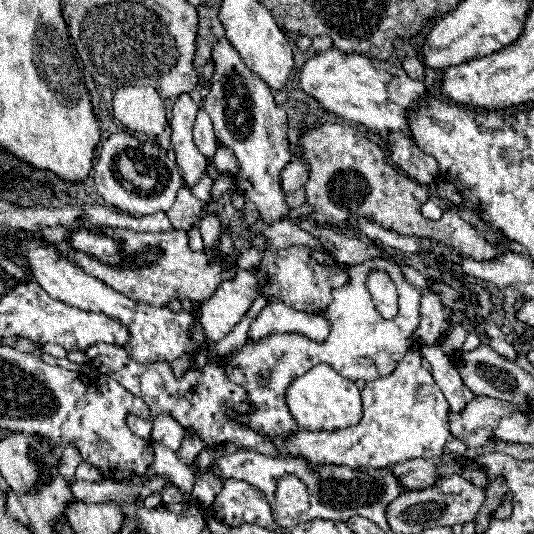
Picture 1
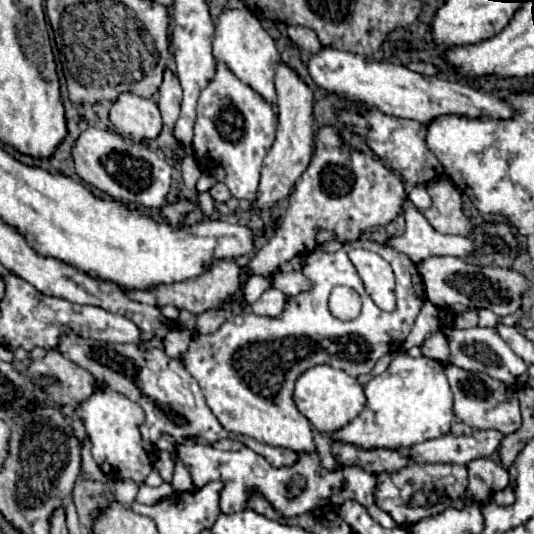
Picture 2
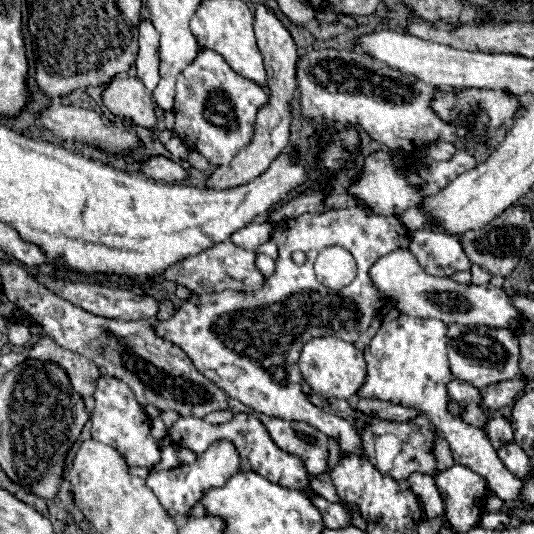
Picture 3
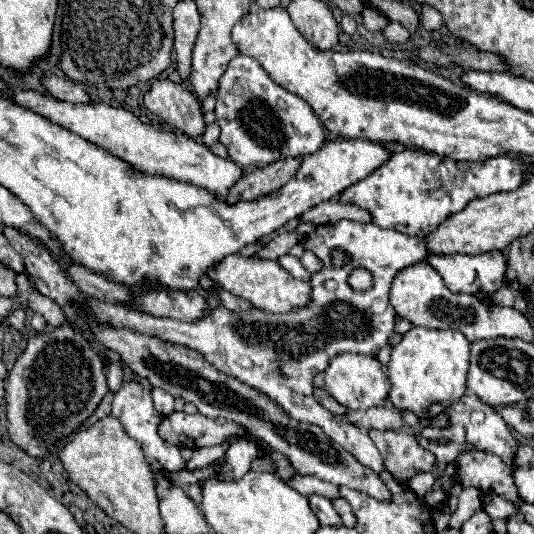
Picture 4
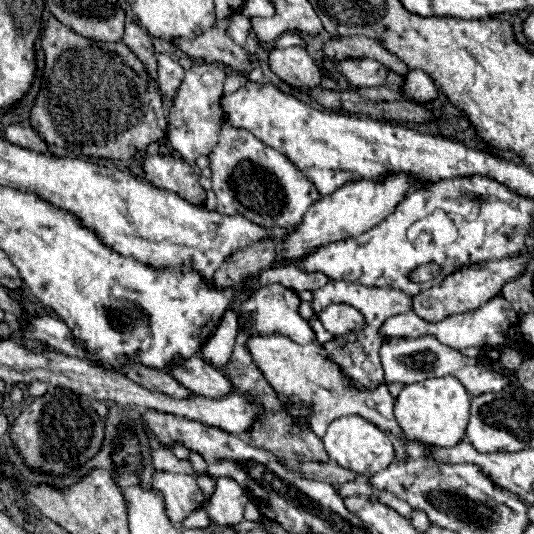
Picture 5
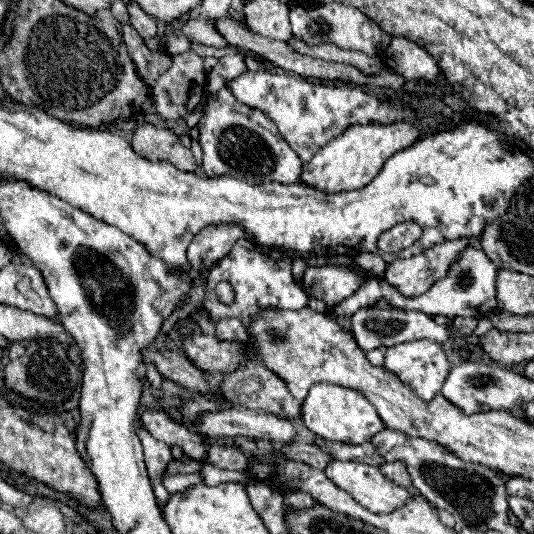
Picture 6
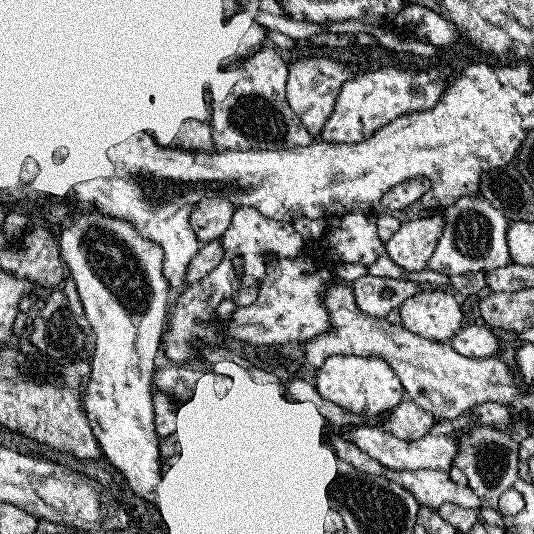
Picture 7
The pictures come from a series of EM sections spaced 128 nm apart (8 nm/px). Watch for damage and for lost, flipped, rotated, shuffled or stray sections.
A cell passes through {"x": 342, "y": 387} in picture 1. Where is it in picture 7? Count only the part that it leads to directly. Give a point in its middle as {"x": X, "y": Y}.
{"x": 369, "y": 388}

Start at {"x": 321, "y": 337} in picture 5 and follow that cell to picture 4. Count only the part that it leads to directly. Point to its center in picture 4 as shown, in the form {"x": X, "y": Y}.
{"x": 311, "y": 262}

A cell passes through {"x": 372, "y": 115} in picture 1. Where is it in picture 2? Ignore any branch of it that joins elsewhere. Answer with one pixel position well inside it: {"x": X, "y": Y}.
{"x": 393, "y": 88}

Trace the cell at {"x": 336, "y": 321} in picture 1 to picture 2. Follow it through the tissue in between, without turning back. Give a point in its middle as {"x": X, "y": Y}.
{"x": 248, "y": 370}

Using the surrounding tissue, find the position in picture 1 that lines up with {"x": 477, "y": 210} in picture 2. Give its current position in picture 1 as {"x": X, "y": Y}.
{"x": 485, "y": 224}

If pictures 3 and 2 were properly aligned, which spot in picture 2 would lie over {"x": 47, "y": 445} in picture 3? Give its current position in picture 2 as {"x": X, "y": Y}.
{"x": 45, "y": 466}

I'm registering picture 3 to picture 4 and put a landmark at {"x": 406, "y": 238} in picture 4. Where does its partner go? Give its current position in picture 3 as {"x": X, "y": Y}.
{"x": 376, "y": 225}

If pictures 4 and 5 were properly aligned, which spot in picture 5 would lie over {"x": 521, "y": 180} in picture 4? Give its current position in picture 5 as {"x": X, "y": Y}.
{"x": 515, "y": 235}

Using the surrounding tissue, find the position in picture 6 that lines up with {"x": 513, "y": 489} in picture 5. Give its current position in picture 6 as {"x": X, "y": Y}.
{"x": 493, "y": 457}

